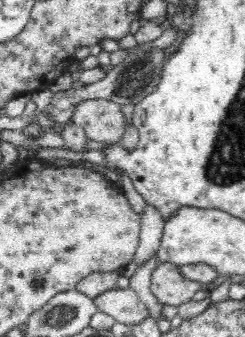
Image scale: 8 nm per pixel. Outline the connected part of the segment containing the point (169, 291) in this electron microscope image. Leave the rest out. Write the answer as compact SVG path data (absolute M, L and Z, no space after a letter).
M158 264L151 274L151 289L160 304L179 307L209 286L184 278L173 264Z

